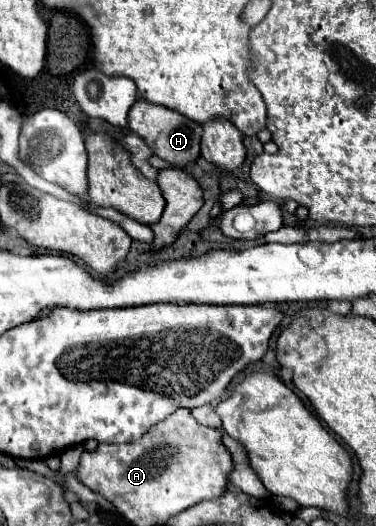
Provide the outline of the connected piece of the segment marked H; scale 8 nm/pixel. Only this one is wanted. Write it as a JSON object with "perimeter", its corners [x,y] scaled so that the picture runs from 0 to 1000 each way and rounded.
{"perimeter":[[[359,192],[359,200],[343,207],[343,245],[354,253],[364,253],[391,276],[402,276],[407,291],[428,302],[439,302],[444,310],[465,314],[465,317],[497,317],[508,310],[519,310],[529,302],[529,268],[540,257],[540,245],[529,234],[503,230],[492,219],[455,211],[444,203],[428,200],[407,200],[396,192]]]}

